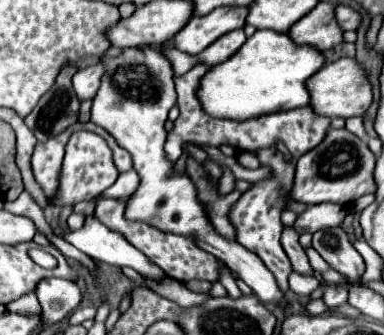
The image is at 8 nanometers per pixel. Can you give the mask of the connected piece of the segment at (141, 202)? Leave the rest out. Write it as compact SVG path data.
M167 43L161 45L147 45L147 47L127 47L117 57L105 57L101 61L105 75L101 77L101 87L93 97L91 107L91 121L111 133L117 143L127 149L133 157L133 167L141 177L141 185L137 193L127 201L127 217L145 221L153 227L161 227L163 231L191 235L197 239L201 249L209 251L211 255L223 259L231 271L235 271L263 301L285 309L289 301L285 293L279 289L277 279L267 269L267 265L249 249L241 247L235 241L225 241L221 235L215 233L213 225L209 223L203 207L197 199L197 189L193 181L183 177L171 177L173 163L165 159L165 121L169 109L177 103L177 93L173 87L173 67L169 59L163 55Z

